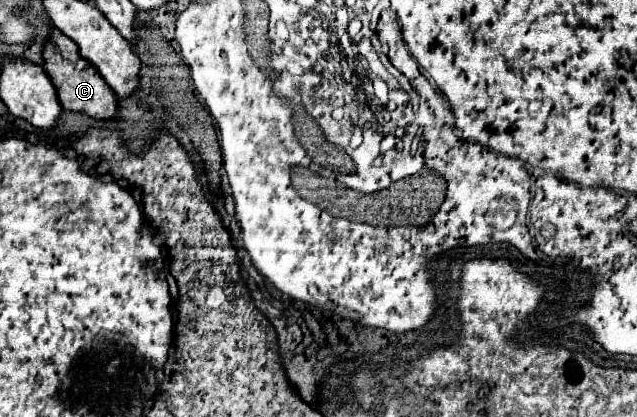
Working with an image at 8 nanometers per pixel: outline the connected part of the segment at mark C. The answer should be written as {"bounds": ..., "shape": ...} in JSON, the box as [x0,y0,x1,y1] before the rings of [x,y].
{"bounds":[43,28,119,120],"shape":[[[57,28],[53,30],[53,36],[45,44],[43,58],[45,58],[45,70],[51,76],[65,110],[83,112],[95,120],[113,120],[117,116],[117,108],[119,108],[117,94],[109,88],[103,76],[79,54],[77,44],[71,42],[67,36],[63,36],[61,30]]]}

